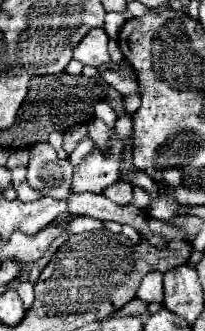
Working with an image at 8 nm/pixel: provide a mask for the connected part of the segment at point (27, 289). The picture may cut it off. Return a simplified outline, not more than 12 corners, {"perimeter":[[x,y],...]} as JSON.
{"perimeter":[[21,283],[17,292],[26,312],[35,299],[34,283]]}

